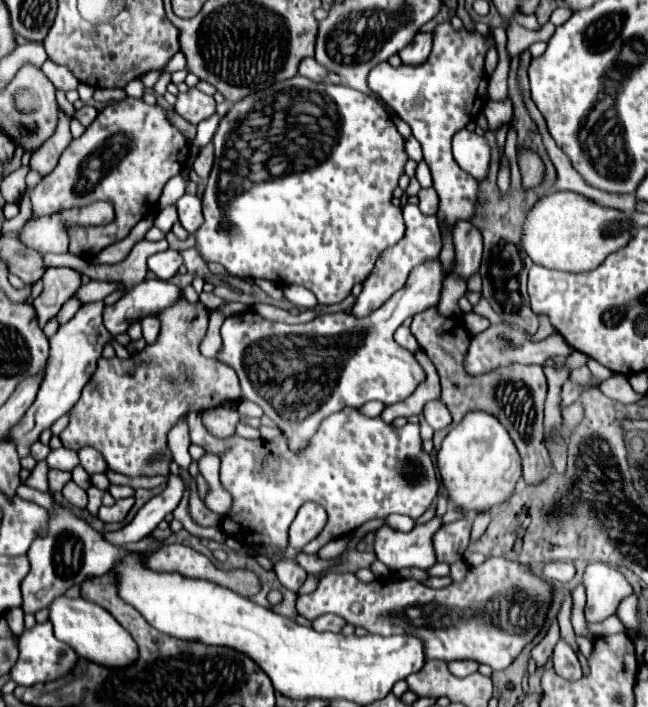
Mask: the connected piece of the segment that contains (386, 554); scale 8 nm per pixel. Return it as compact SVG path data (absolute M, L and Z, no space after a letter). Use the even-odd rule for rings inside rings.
M436 516L426 524L416 524L410 532L398 532L382 526L374 538L374 552L388 568L430 568L436 562L434 534L442 528L442 518Z

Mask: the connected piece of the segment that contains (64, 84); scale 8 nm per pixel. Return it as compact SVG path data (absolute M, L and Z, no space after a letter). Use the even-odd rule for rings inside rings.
M46 60L44 66L42 66L42 72L50 78L50 82L62 90L62 92L68 92L68 90L76 90L78 88L78 80L76 76L66 68L66 66L58 66L54 64L52 60Z

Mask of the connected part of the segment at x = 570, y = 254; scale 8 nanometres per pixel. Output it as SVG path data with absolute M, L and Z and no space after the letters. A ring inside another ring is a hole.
M554 192L538 200L528 212L522 226L522 246L534 264L564 272L584 272L596 268L608 254L628 244L630 228L632 224L624 212L600 208L580 194Z

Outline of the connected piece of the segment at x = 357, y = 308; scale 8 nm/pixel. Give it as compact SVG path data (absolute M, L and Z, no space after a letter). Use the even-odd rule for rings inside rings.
M404 206L404 222L406 222L404 238L380 254L380 258L374 264L374 270L362 282L362 292L360 292L360 296L352 308L352 314L366 316L372 310L380 308L396 290L400 290L406 284L412 268L420 266L428 260L436 260L436 256L440 254L440 230L438 230L438 218L436 216L422 214L418 206Z

